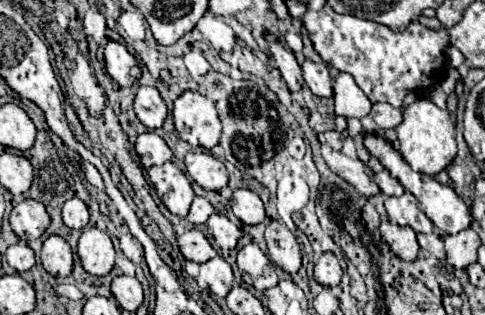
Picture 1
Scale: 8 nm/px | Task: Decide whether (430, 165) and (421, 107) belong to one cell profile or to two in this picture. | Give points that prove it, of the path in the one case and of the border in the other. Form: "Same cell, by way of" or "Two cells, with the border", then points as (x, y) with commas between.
Same cell, by way of (433, 165), (433, 137)

